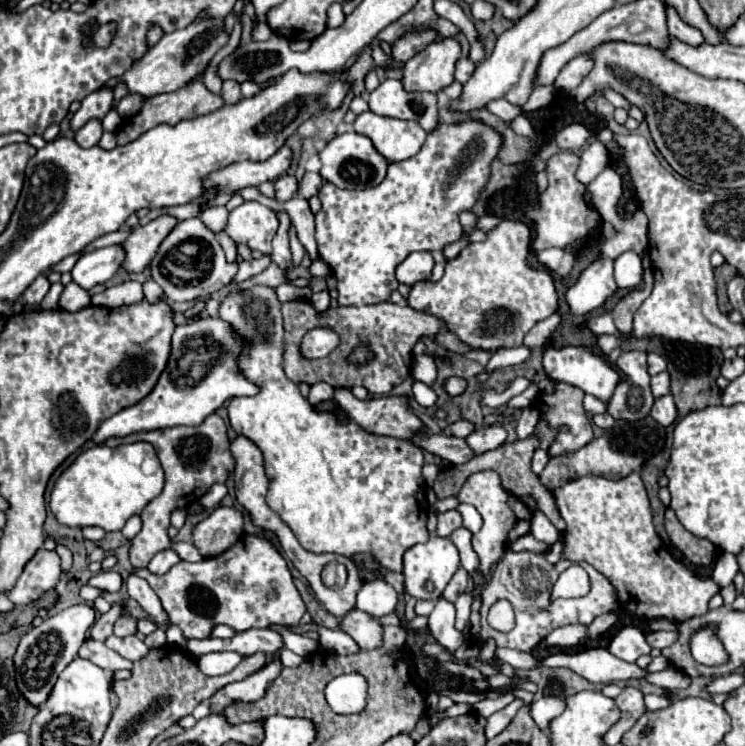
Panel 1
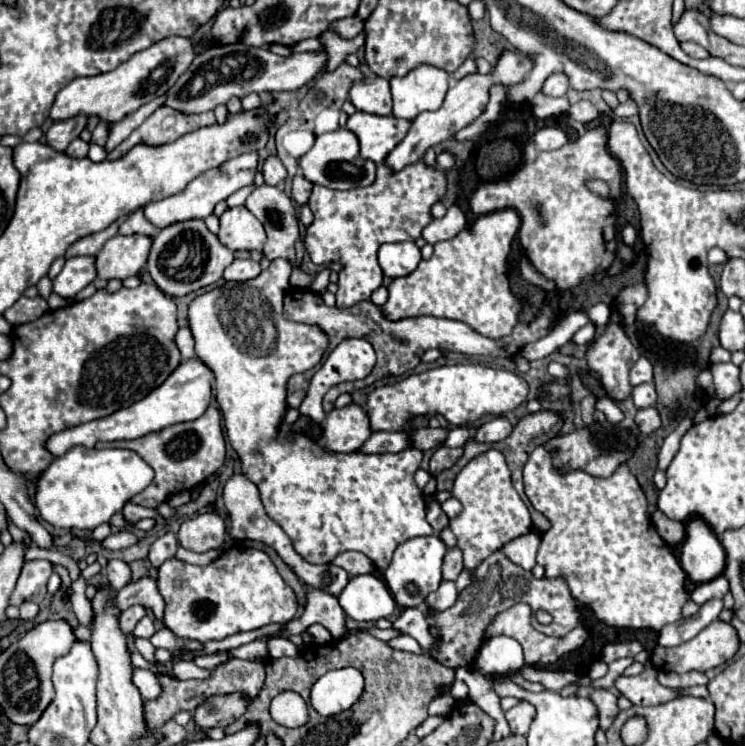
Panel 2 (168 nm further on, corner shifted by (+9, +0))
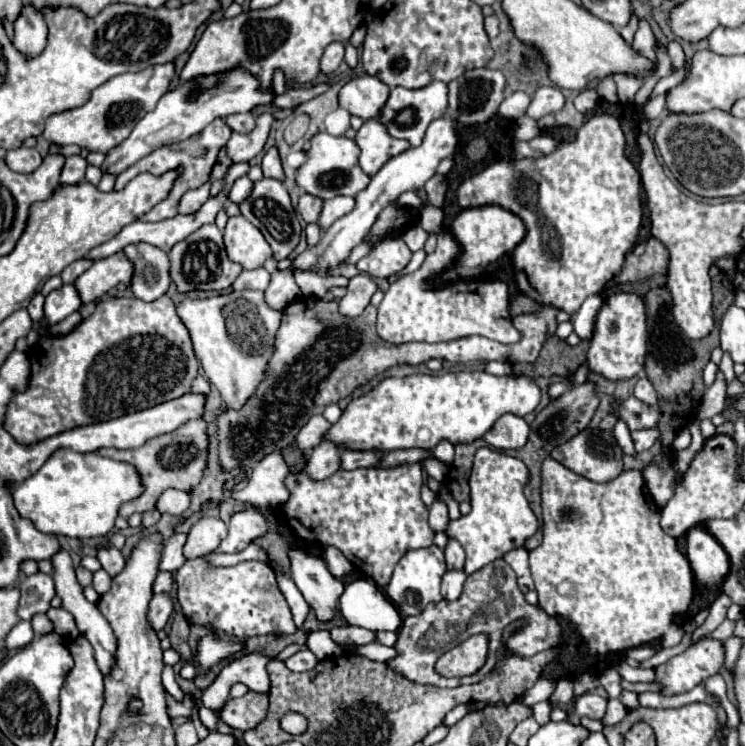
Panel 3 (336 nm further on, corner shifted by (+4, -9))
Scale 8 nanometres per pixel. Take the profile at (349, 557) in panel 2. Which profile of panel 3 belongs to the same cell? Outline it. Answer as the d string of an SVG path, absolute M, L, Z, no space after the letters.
M330 545L322 547L322 555L324 555L324 559L328 563L328 569L334 577L340 579L340 577L344 577L352 571L352 563L336 547L330 547Z

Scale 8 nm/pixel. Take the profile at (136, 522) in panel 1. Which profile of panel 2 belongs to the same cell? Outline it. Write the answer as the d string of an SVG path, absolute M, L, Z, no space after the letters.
M127 502L127 504L125 504L123 516L125 516L127 522L139 522L141 518L159 518L157 510L143 508L143 506L137 506L137 504L133 504L133 502Z

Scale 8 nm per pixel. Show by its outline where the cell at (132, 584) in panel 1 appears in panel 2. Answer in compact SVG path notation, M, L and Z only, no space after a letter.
M111 560L107 564L107 578L113 590L121 590L125 584L131 582L131 568L121 560Z

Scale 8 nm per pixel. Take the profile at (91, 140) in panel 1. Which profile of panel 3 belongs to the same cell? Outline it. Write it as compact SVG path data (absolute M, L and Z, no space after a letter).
M80 155L68 157L66 163L64 163L64 169L62 169L62 175L60 175L60 183L62 185L78 185L78 183L82 183L86 167L88 167L88 163Z

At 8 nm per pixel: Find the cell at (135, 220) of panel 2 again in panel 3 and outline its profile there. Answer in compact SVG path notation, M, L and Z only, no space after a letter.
M148 243L128 245L124 255L130 259L134 273L130 279L130 289L134 297L150 303L162 295L166 295L172 279L170 279L170 259L168 255L152 247Z

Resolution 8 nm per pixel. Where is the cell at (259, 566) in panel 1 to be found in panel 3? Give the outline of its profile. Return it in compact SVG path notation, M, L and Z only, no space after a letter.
M204 557L186 561L174 575L178 583L178 603L184 615L202 625L214 627L238 639L248 639L254 635L268 633L294 633L296 625L292 621L290 607L280 593L274 577L274 569L268 563L242 561L234 567L214 567L206 563Z

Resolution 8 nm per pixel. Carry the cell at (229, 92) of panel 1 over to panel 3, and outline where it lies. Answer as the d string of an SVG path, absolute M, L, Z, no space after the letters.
M242 113L242 115L228 115L226 125L236 131L236 133L250 133L256 127L256 119L252 113Z

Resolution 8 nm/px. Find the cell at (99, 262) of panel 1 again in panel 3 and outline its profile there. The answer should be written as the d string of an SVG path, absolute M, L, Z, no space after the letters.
M62 285L60 289L56 289L50 295L46 295L44 319L46 319L48 327L54 327L62 319L66 319L74 311L78 311L80 305L82 305L82 301L80 301L74 285Z

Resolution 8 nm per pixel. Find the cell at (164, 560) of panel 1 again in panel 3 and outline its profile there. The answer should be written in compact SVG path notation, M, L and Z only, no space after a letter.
M174 533L164 547L162 553L162 563L160 569L162 571L178 571L178 567L182 567L182 563L186 563L186 557L182 555L182 547L186 543L186 533Z

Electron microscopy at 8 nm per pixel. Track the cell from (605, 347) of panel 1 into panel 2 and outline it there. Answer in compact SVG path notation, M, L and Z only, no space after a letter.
M589 322L587 326L583 326L575 336L573 336L573 342L575 344L591 344L595 340L595 324Z

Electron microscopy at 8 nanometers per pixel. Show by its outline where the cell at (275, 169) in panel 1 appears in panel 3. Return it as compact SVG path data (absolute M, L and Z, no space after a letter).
M234 163L234 165L230 165L228 171L226 171L226 177L224 177L224 179L226 179L226 183L224 183L224 191L222 191L218 197L210 197L210 199L202 205L202 209L200 209L198 213L194 213L194 215L178 215L178 217L174 217L174 219L164 219L164 221L158 221L158 223L142 223L142 221L134 221L134 223L126 225L114 239L110 239L110 241L106 241L106 243L94 247L94 249L86 255L86 259L90 259L90 261L98 261L98 259L104 259L104 257L110 257L110 255L122 251L126 245L134 245L134 243L150 243L150 245L160 247L162 251L168 253L170 247L174 247L176 243L180 243L182 239L186 239L188 235L192 235L194 231L198 231L202 225L206 225L206 223L214 223L214 217L216 217L216 213L222 209L222 205L224 205L224 201L226 201L226 197L228 197L228 191L230 191L230 187L232 187L232 183L234 183L238 177L246 175L248 169L250 169L248 163Z

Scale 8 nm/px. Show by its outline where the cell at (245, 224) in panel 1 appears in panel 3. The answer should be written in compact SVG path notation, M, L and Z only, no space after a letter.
M242 215L228 219L224 227L224 245L228 257L244 269L258 269L268 257L272 257L272 249L264 235Z

